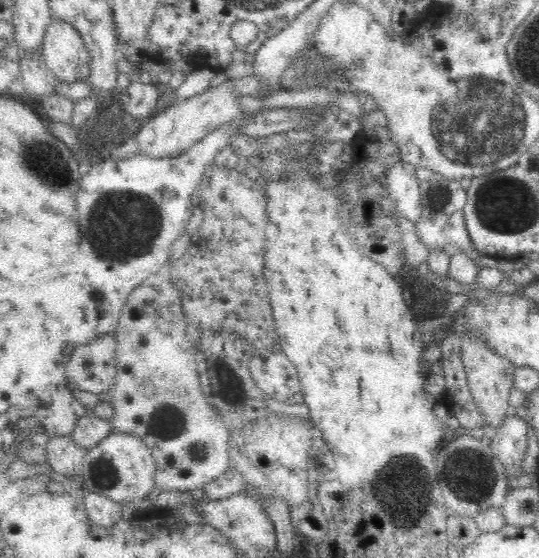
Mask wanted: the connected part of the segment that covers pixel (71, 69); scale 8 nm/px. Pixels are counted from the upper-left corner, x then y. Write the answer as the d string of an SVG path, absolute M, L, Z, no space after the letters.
M58 16L50 19L40 50L55 80L86 80L90 74L89 51L81 33L67 20Z

